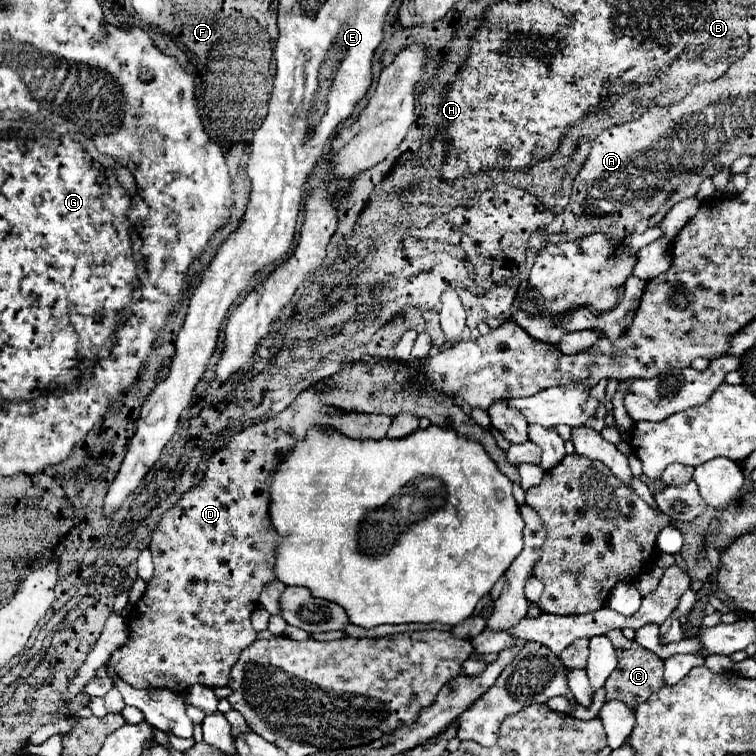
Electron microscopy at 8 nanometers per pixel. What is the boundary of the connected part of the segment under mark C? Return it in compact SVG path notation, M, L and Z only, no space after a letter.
M612 629L606 635L610 637L610 641L616 649L616 655L618 655L618 669L606 679L606 701L618 699L618 701L626 703L626 707L636 709L636 705L644 703L654 691L660 691L666 685L664 661L656 653L638 645L634 639L626 639L620 629Z

